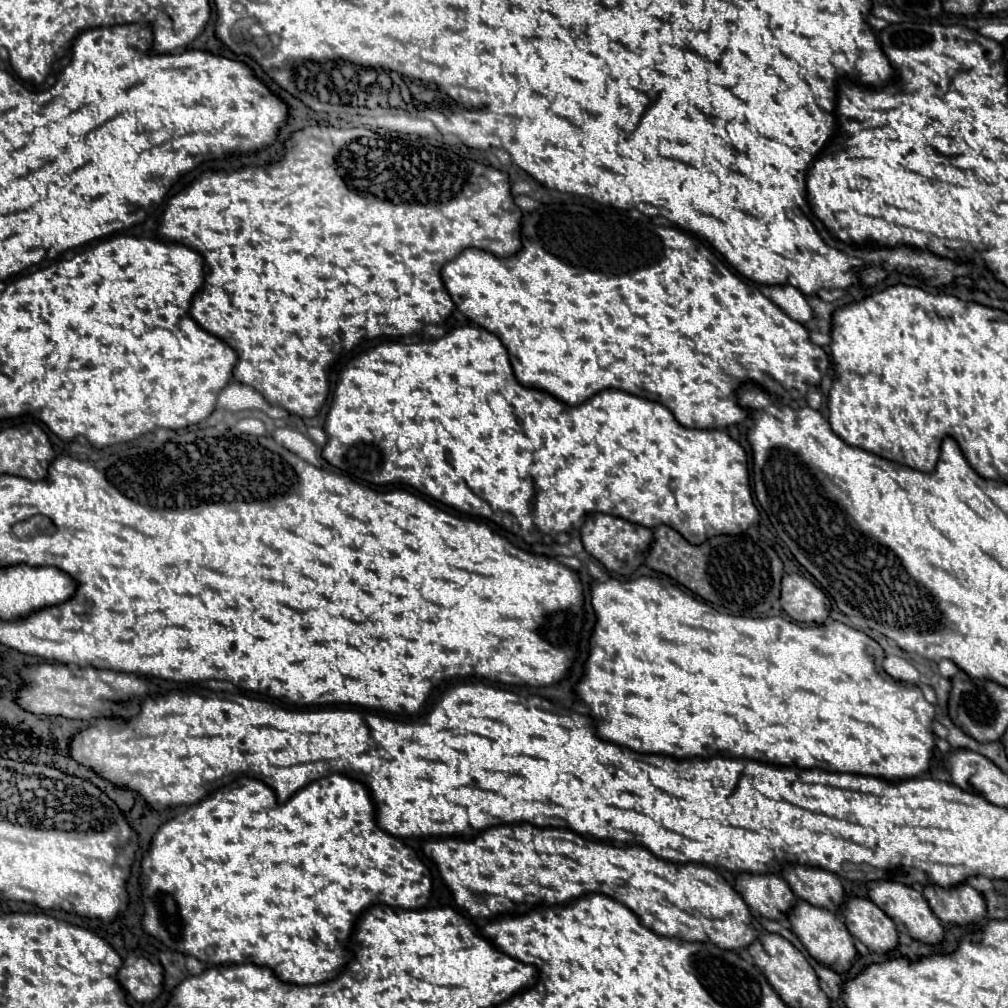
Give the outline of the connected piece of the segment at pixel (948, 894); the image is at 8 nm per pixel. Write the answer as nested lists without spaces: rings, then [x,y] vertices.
[[[966,884],[952,890],[928,886],[924,894],[932,912],[950,926],[978,924],[986,916],[986,900],[980,892]]]

